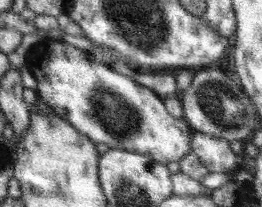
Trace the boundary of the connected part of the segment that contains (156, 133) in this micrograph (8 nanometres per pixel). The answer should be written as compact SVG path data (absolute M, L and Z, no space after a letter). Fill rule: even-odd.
M45 38L33 44L27 52L25 65L30 69L31 76L37 80L35 92L39 100L49 104L57 116L69 122L91 142L106 144L109 149L139 152L161 164L179 162L191 150L193 129L183 118L175 118L167 112L163 98L131 77L112 70L86 50L65 43L64 39Z

